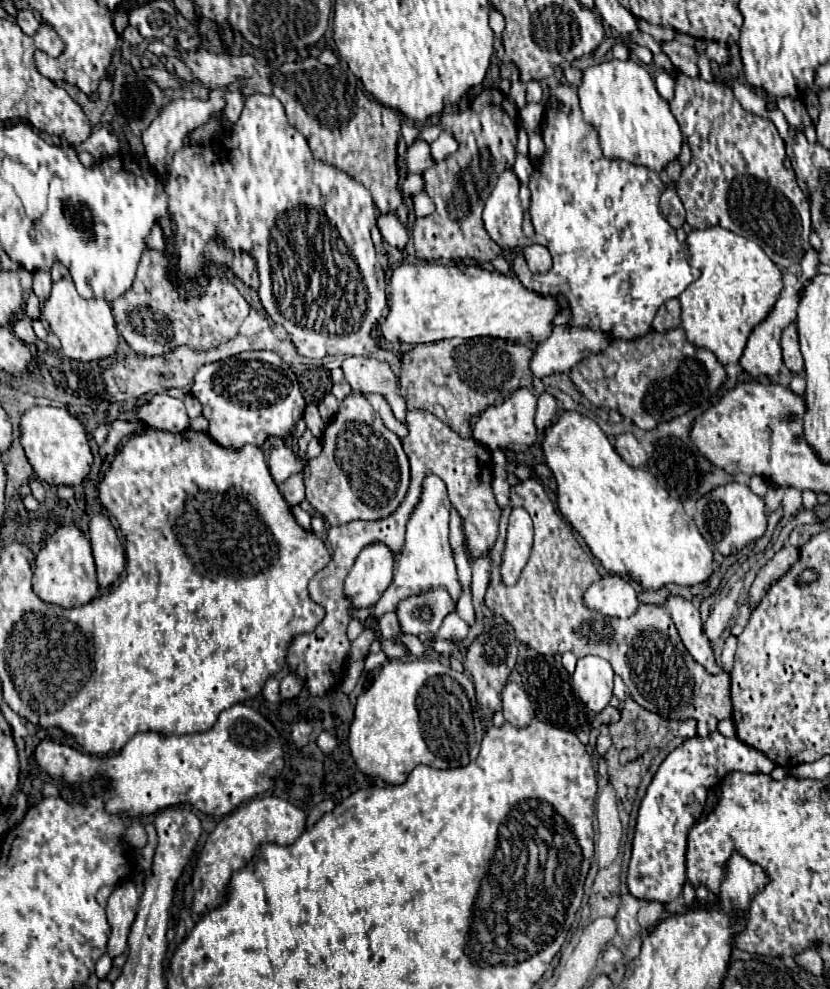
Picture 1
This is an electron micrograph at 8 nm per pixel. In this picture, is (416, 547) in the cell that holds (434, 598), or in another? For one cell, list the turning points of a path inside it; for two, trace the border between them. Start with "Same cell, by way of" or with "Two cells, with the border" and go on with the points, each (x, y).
Two cells, with the border (396, 612), (398, 602), (402, 598), (410, 597), (435, 587), (444, 587), (451, 594), (451, 597), (456, 600)

